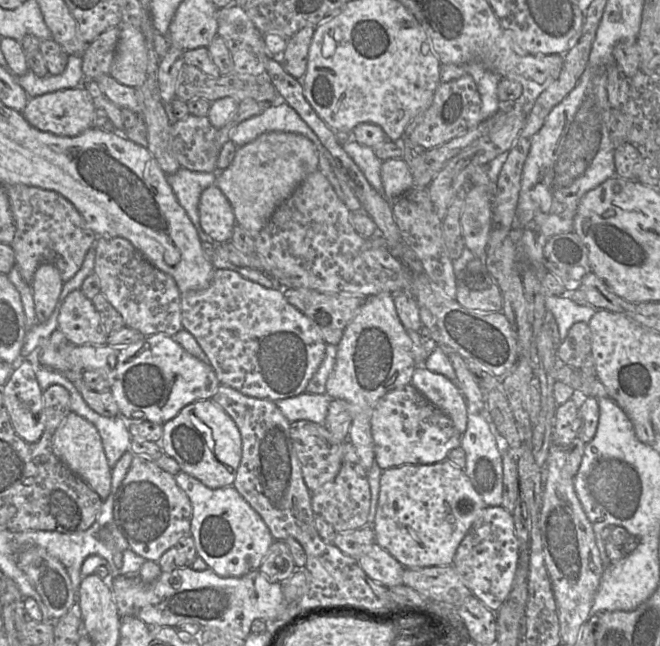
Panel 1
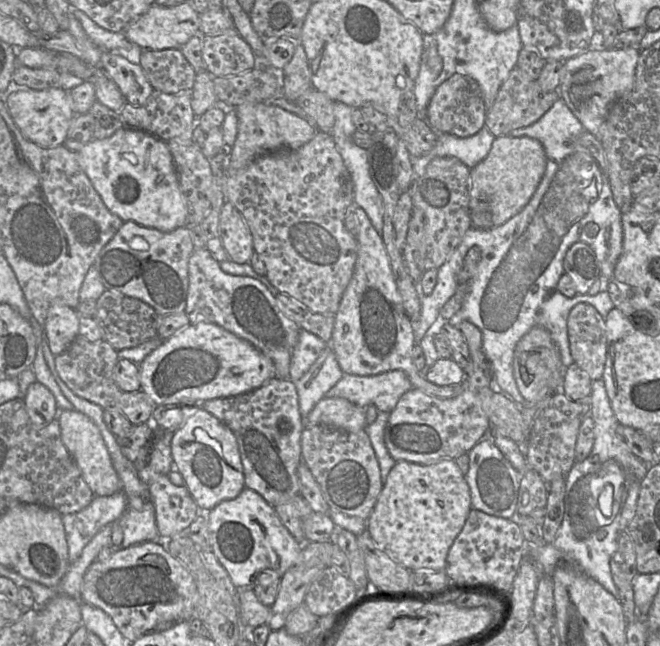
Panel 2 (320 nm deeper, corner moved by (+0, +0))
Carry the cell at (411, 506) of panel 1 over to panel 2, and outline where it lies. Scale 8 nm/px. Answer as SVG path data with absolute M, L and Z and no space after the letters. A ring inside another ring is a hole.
M441 459L430 464L397 461L367 519L367 531L379 549L411 572L444 571L448 552L462 531L471 509L470 488L455 459Z

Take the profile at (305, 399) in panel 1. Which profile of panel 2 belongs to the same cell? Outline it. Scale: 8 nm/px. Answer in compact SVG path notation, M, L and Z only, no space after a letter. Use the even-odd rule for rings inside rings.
M393 370L378 375L356 376L343 374L343 377L326 394L328 398L344 398L352 404L364 408L369 404L375 405L380 412L391 412L400 397L412 387L408 377L401 370Z

